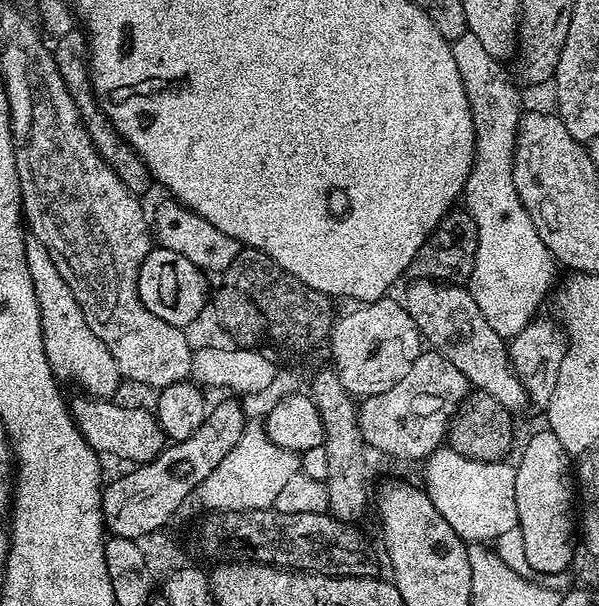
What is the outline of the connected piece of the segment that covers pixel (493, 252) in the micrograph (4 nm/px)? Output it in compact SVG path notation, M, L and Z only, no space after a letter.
M463 33L456 41L451 42L452 54L454 55L454 64L458 67L458 75L462 75L462 87L466 91L466 99L470 103L470 115L474 119L474 135L476 136L476 154L472 160L472 170L470 171L466 183L464 184L464 191L462 194L462 201L465 210L474 219L475 226L478 227L478 249L475 251L474 267L471 268L471 275L468 276L466 282L466 288L474 299L474 303L478 304L478 309L482 315L486 318L486 323L493 327L495 333L499 337L505 339L511 339L521 332L529 324L533 317L537 314L536 309L547 295L555 277L556 277L556 262L550 255L548 248L542 243L541 236L538 235L537 228L534 227L533 220L530 219L530 215L526 212L523 203L521 203L520 197L517 195L517 189L513 183L513 167L514 163L514 147L516 146L516 131L520 126L520 119L522 116L522 108L520 109L520 93L511 85L510 82L504 78L501 62L495 61L486 50L482 48L482 42L478 40L473 33Z

